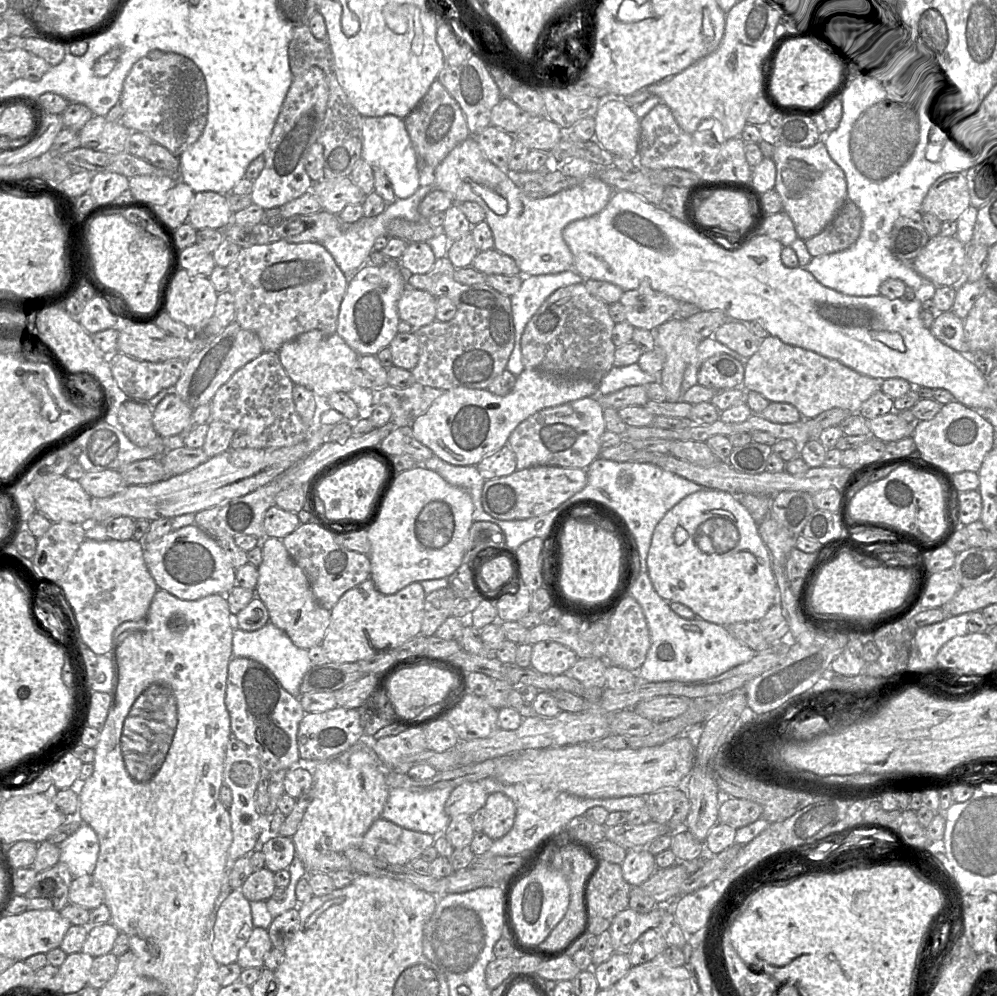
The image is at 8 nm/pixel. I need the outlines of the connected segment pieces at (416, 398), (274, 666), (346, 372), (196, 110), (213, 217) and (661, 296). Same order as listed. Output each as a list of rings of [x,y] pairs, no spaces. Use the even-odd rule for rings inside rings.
[[[417,383],[408,388],[387,385],[372,391],[372,406],[388,407],[391,411],[390,421],[396,428],[411,426],[443,392]]]
[[[268,622],[253,632],[237,628],[233,632],[232,650],[234,657],[247,657],[266,666],[281,686],[291,695],[300,697],[300,685],[306,672],[312,667],[308,650],[297,647],[287,634],[274,624]]]
[[[311,330],[285,342],[277,353],[291,381],[308,388],[320,400],[326,400],[335,392],[348,393],[355,387],[354,368],[360,355],[337,333],[325,334],[320,330]]]
[[[165,53],[157,59],[144,56],[137,60],[125,78],[119,103],[124,110],[121,123],[126,128],[145,134],[175,157],[198,140],[207,122],[204,77],[190,59],[175,53]]]
[[[199,192],[194,194],[187,222],[195,230],[223,230],[232,222],[232,214],[226,195]]]
[[[650,287],[625,291],[620,302],[625,307],[625,321],[649,331],[675,317],[679,307],[673,297]]]

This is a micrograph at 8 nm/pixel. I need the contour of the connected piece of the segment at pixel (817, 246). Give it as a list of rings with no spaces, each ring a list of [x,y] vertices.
[[[848,200],[827,227],[805,240],[807,249],[812,257],[846,250],[857,241],[861,229],[861,210]]]

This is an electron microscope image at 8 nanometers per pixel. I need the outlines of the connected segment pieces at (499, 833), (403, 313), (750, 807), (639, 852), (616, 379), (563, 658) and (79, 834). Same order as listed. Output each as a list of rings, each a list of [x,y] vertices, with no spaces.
[[[494,792],[488,795],[484,807],[483,832],[492,840],[506,835],[513,827],[516,817],[513,800],[504,793]]]
[[[406,286],[398,301],[398,316],[413,330],[427,326],[436,320],[436,300],[426,291]]]
[[[722,794],[722,802],[718,809],[718,822],[738,829],[755,822],[762,817],[762,813],[762,806],[754,801]]]
[[[646,848],[628,850],[621,868],[623,878],[630,886],[640,886],[657,869],[655,856]]]
[[[638,363],[624,367],[613,366],[600,380],[598,392],[608,395],[628,386],[647,385],[659,381],[659,375],[650,375],[641,370]]]
[[[541,641],[532,646],[531,667],[551,675],[568,673],[578,660],[569,647],[554,641]]]
[[[79,820],[79,827],[77,830],[59,844],[59,849],[59,862],[68,867],[73,878],[93,874],[99,854],[99,840],[94,829],[88,824],[81,823]]]

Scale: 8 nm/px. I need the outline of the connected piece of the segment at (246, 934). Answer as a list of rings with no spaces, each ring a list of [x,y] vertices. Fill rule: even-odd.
[[[232,889],[217,912],[212,930],[211,951],[215,961],[220,966],[236,962],[238,952],[249,940],[253,928],[250,901],[240,889]]]

